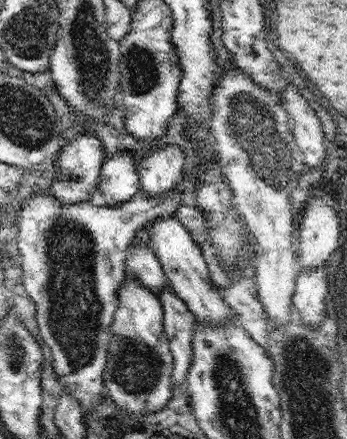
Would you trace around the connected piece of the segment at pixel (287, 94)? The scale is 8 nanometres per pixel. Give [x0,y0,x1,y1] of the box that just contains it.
[283,86,327,168]

